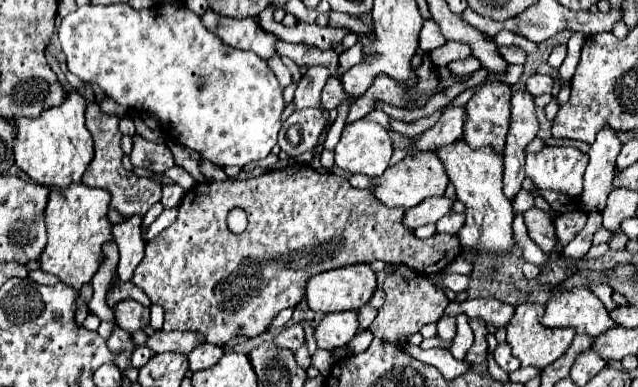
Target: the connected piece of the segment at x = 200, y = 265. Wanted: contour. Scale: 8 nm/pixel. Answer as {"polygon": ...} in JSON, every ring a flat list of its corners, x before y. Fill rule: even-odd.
{"polygon":[[295,165,295,167,287,167,287,169,277,169,277,171,263,173,259,177,247,179,247,181,231,181,231,179,227,179,227,181,213,181,213,183,197,183,181,199,177,221,171,227,167,227,163,233,159,233,153,241,147,243,145,257,137,265,131,281,147,293,151,303,159,303,165,309,163,331,175,331,175,329,179,329,179,331,201,331,201,333,205,333,205,341,207,343,225,345,231,337,237,337,237,335,245,335,245,337,261,335,269,327,271,319,279,311,283,311,287,307,295,307,303,299,307,281,313,275,317,275,317,273,323,273,323,271,329,271,329,269,337,269,337,267,345,267,345,265,353,265,353,263,373,263,373,261,381,259,385,263,407,265,407,267,411,267,413,271,417,271,421,275,435,275,435,273,441,273,459,255,459,243,457,243,455,235,439,235,439,233,435,233,429,239,417,239,413,235,413,231,407,231,407,227,401,225,401,219,403,219,403,209,389,209,379,199,375,199,375,195,369,189,355,189,355,187,351,187,351,183,345,177,321,175,315,169,311,169,309,165],[233,207,245,209,247,219,249,219,249,225,247,225,247,229,241,235,235,235,235,233,231,233,227,229,227,213]]}

